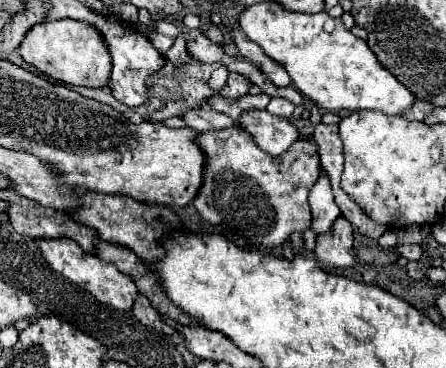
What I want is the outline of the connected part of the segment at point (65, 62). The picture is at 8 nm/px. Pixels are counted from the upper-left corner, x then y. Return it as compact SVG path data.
M67 18L47 24L35 24L25 34L19 46L19 54L27 64L31 64L41 74L69 86L103 88L111 72L111 58L99 32L95 32L95 28L85 22L67 20Z

